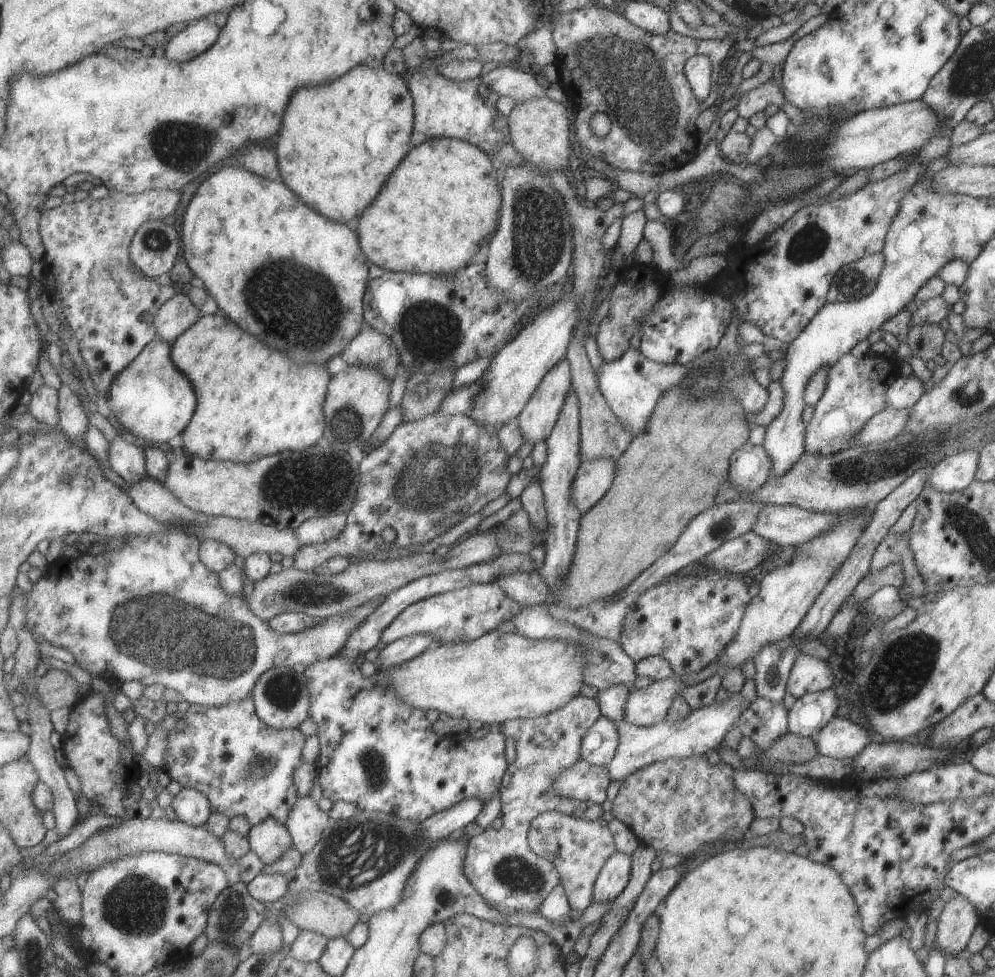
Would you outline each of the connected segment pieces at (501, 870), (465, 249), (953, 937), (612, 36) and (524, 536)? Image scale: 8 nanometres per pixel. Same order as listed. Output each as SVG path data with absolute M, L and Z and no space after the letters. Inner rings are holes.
M578 694L552 713L536 718L501 722L497 726L501 734L515 741L516 755L515 760L509 764L504 781L501 782L499 814L503 825L499 830L485 829L481 835L475 835L469 840L469 851L465 856L465 876L483 898L499 910L536 912L537 906L541 905L551 888L560 884L555 866L547 859L540 858L528 846L529 826L538 816L553 810L587 821L597 820L602 816L603 810L596 803L561 798L553 794L552 786L555 776L559 776L565 768L573 766L581 759L581 738L587 728L601 716L595 699Z
M435 138L428 142L423 142L423 144L419 144L419 146L414 146L410 152L409 158L405 158L405 162L401 162L401 166L397 168L397 172L389 178L389 182L387 182L387 186L381 190L379 198L365 210L363 218L359 220L359 226L354 224L360 236L361 250L365 252L365 256L367 256L371 264L375 264L386 271L416 274L430 273L435 275L456 274L457 270L465 269L465 266L471 264L473 256L475 256L483 246L489 247L489 240L495 233L497 224L499 224L500 206L502 204L502 200L500 199L500 184L497 178L499 171L492 166L491 159L487 152L484 152L480 147L474 146L471 142L457 138Z
M961 894L945 902L936 921L936 947L945 955L957 955L966 949L967 942L978 926L978 913L973 904Z
M594 3L571 9L570 12L552 13L551 16L551 34L557 54L554 66L558 84L574 107L575 134L580 150L615 169L649 175L662 174L665 170L677 169L694 160L699 134L695 119L700 112L709 109L721 91L716 80L721 72L721 62L727 56L727 51L733 48L733 38L727 36L725 40L696 40L671 30L665 34L646 32L623 16ZM695 55L707 56L712 65L711 89L707 98L701 102L692 94L684 76L685 62ZM596 112L604 112L609 116L613 127L612 135L598 138L591 132L589 119Z
M522 507L515 510L507 520L495 525L495 540L503 553L530 552L533 542L531 524Z

